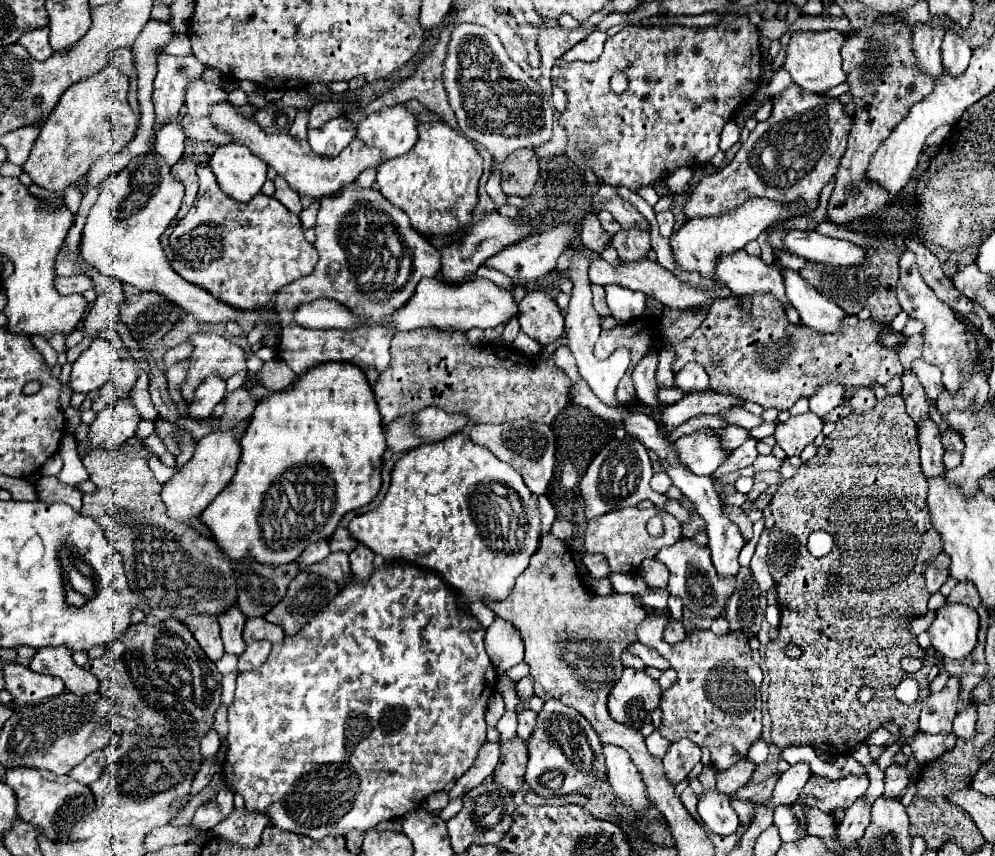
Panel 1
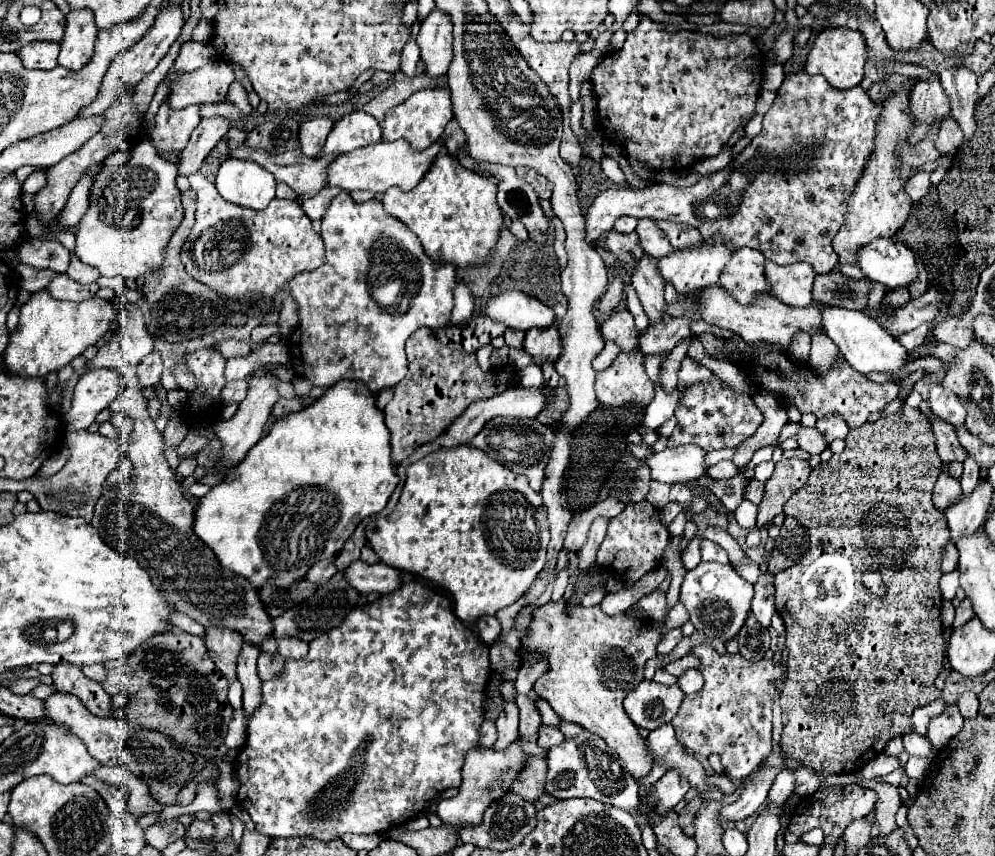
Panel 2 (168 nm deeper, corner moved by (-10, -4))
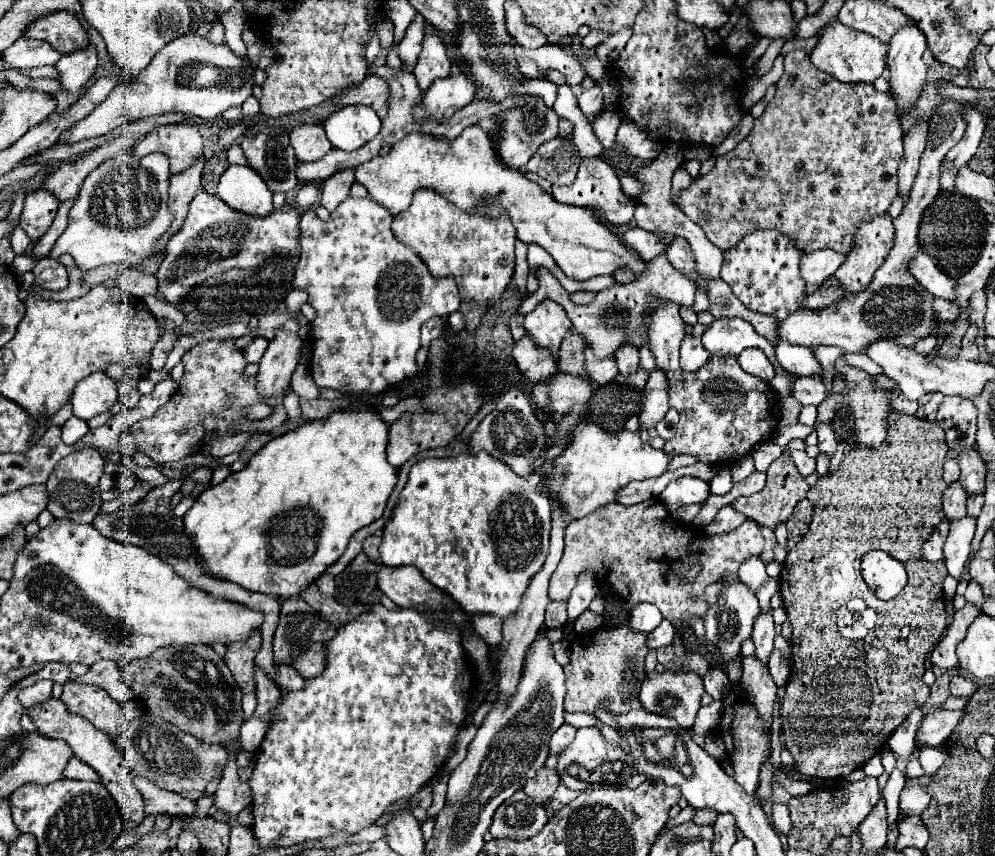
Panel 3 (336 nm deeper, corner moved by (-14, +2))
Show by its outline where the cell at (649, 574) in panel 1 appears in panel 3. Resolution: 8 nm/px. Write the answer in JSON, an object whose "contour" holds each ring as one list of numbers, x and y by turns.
{"contour":[[724,506,716,518,702,528,702,536,716,536,716,534,728,534,732,530,736,530,738,526,742,526,746,522,746,516,742,516,740,512,736,512,732,506]]}

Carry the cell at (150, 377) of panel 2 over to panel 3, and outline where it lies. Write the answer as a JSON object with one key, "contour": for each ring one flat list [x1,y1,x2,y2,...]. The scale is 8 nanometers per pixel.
{"contour":[[166,332,160,336,160,340,154,344,152,354,150,354,150,368,162,368,170,350,174,348,176,342,176,332]]}

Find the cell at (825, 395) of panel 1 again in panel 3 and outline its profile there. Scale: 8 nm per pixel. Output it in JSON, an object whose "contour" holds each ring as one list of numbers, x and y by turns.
{"contour":[[820,422,816,428,818,434,818,448,822,454,834,454,836,446,838,446,838,438,834,432,834,424,832,422]]}

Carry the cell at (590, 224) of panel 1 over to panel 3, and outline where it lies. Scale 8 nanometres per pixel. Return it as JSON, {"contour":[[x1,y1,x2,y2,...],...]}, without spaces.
{"contour":[[638,226,636,228,630,228,628,232,624,232,620,236,620,240,622,240,622,244,626,248,630,248,634,254,638,254,644,262,648,262,648,260,664,254,666,244,668,244,664,236,658,236,654,232,642,230]]}

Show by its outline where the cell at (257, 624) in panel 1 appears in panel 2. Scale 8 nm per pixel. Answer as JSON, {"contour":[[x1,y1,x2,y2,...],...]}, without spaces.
{"contour":[[268,638,266,642,262,642,260,650,266,652,266,650,270,650,268,646,274,646,272,652,278,652,278,654,284,656,284,658,294,658,294,660,298,660,298,658,304,658,304,656,308,654,308,644,302,642,302,640,298,640,298,638,280,638,280,640]]}

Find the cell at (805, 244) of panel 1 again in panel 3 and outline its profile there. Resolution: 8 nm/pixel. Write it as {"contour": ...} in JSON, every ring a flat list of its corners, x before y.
{"contour":[[918,252,914,258,910,258,908,272,918,280,918,284,922,284,924,290,928,290,934,296,948,300,954,294,956,282,946,274,942,274,934,264,934,260,924,252]]}

